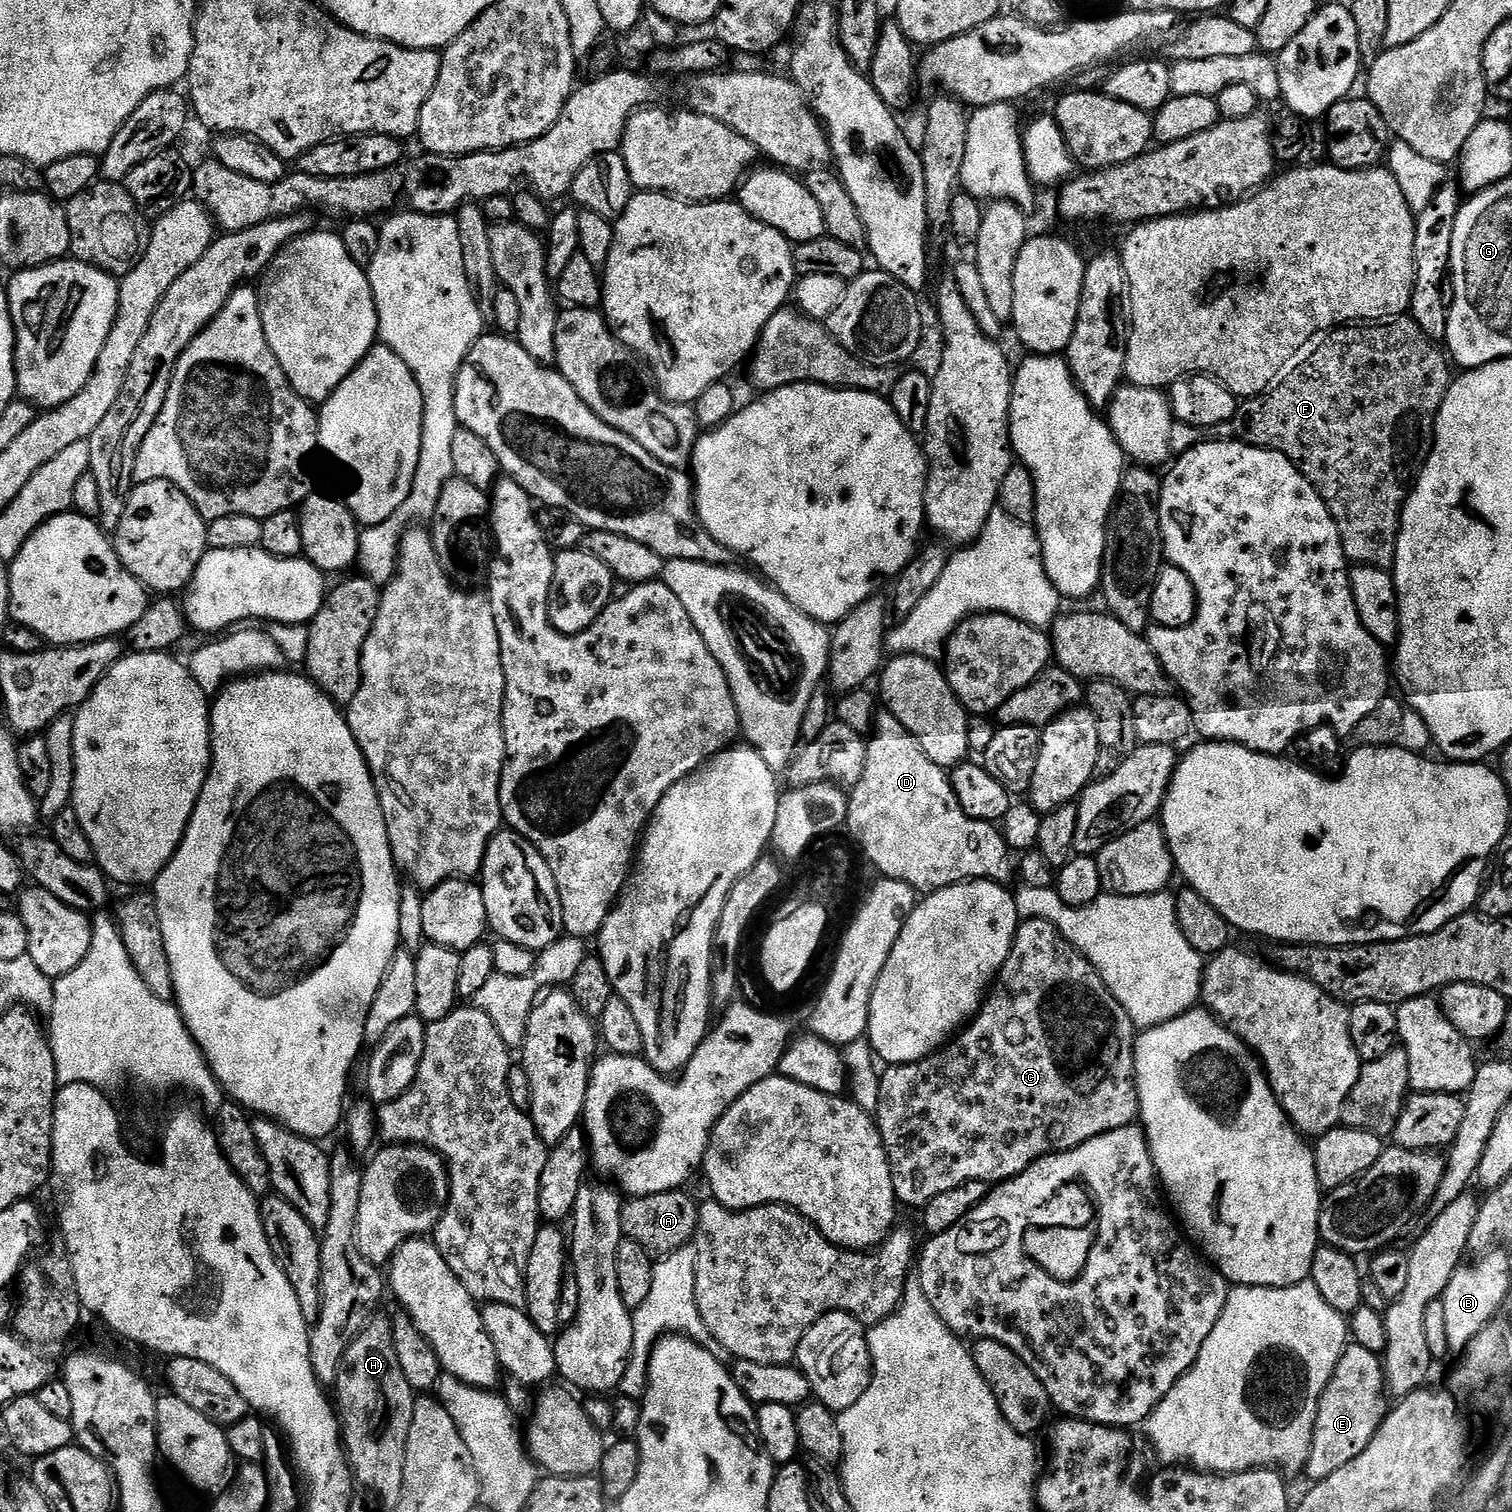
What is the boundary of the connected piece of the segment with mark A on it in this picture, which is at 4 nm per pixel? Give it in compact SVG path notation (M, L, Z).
M673 1190L625 1199L620 1206L625 1237L638 1242L638 1246L645 1248L653 1258L669 1256L674 1250L691 1245L696 1235L700 1209L697 1201L692 1201L686 1193L684 1190Z

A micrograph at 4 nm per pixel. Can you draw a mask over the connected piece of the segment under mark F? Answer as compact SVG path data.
M1407 315L1397 316L1383 322L1353 322L1347 326L1333 328L1331 332L1320 332L1302 346L1295 360L1278 374L1275 384L1262 394L1241 399L1236 405L1236 416L1230 425L1235 439L1241 444L1255 448L1269 448L1281 452L1296 469L1310 481L1316 492L1324 499L1324 505L1330 510L1338 526L1344 557L1353 565L1362 568L1391 569L1396 563L1396 535L1400 532L1400 514L1404 510L1404 501L1430 453L1432 438L1436 435L1436 415L1444 401L1444 395L1452 385L1454 372L1448 369L1450 360L1435 343L1429 340L1420 327Z

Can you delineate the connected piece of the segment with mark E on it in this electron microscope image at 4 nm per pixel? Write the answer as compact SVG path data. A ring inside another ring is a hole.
M1354 1342L1349 1343L1338 1366L1334 1366L1334 1374L1316 1406L1308 1455L1304 1457L1302 1469L1303 1475L1309 1476L1309 1481L1325 1480L1368 1445L1368 1439L1390 1411L1389 1401L1384 1401L1383 1395L1381 1357Z

